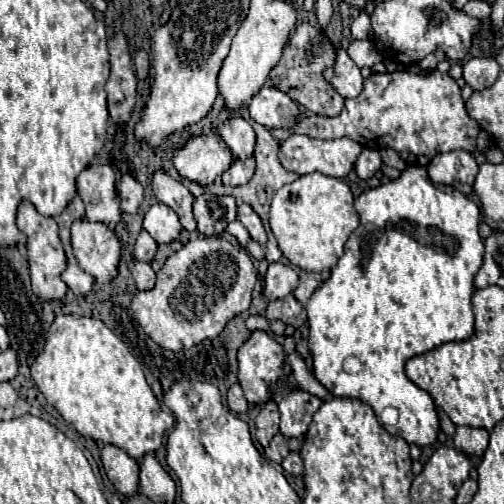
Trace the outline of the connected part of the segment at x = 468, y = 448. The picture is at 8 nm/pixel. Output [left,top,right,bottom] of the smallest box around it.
[453,426,489,456]

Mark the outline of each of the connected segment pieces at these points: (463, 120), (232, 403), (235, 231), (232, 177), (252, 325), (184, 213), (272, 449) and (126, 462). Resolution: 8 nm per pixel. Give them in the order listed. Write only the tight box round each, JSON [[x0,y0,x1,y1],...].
[[273,70,474,166],[227,384,247,412],[227,220,249,248],[223,156,255,186],[247,316,281,342],[153,170,197,232],[265,434,289,462],[99,444,139,498]]

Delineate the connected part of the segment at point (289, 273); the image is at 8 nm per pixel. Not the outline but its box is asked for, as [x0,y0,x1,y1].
[263,264,297,300]

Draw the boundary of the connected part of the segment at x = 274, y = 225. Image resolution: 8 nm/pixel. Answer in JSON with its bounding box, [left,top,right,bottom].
[269,174,359,272]

